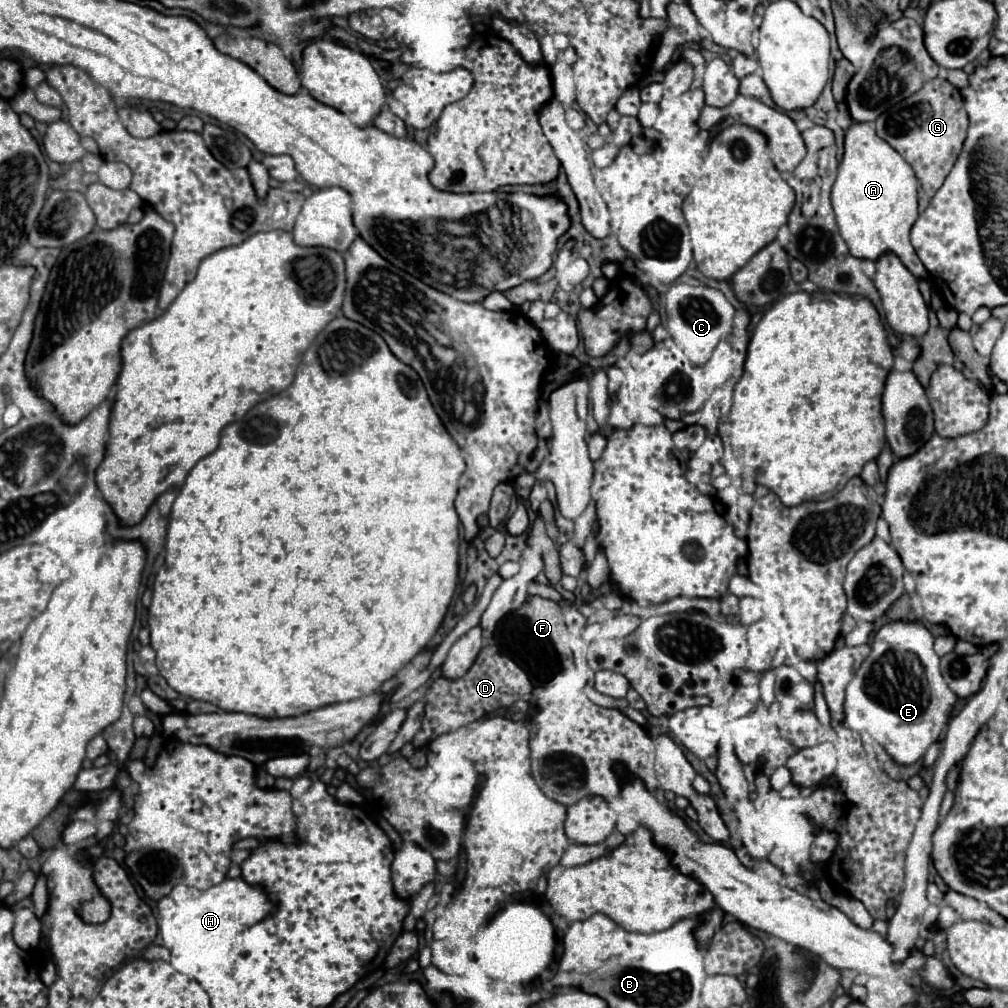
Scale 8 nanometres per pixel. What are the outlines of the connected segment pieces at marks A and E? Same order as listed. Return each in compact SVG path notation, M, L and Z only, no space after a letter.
M852 123L844 135L844 157L832 185L832 207L840 235L858 259L876 261L884 251L892 251L916 277L928 277L912 243L910 229L918 219L916 175L902 155L898 155L874 131L872 123Z
M890 621L872 639L872 651L846 689L844 725L870 733L900 765L912 765L938 741L950 719L956 695L940 673L940 657L934 653L932 633L918 621Z

